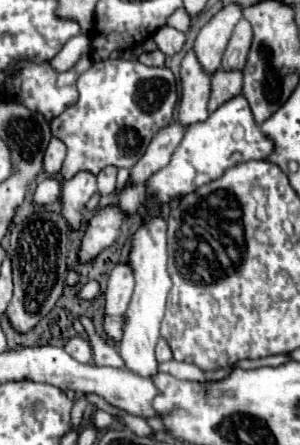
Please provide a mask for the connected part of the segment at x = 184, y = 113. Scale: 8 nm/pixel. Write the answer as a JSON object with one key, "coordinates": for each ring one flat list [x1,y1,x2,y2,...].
{"coordinates":[[190,50,184,56,180,66,180,78,182,78,182,100,178,108,178,122,190,126,194,122,206,120,212,74,204,70,194,50]]}

